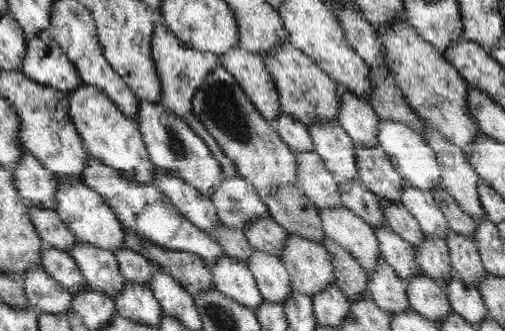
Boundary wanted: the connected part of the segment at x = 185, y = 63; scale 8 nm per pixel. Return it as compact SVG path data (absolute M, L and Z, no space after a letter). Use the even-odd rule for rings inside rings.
M157 23L153 30L153 38L151 38L151 55L157 64L157 71L160 75L162 83L161 105L171 110L174 114L186 121L186 124L208 145L213 153L213 157L219 161L222 166L223 176L226 178L235 178L238 176L235 163L227 156L211 137L211 134L205 129L199 117L194 115L192 111L192 101L195 92L199 86L211 75L216 67L222 66L219 55L215 53L207 53L191 48L184 43L178 36L175 36L164 23Z

